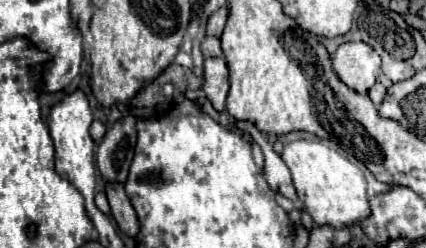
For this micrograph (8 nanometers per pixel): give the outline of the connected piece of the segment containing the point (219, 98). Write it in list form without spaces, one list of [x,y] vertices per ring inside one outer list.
[[[206,58],[204,60],[204,86],[206,98],[212,106],[222,112],[228,96],[228,66],[224,58]]]

